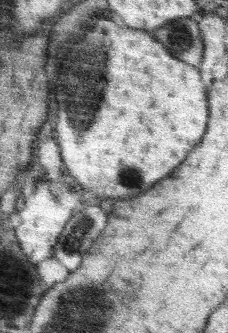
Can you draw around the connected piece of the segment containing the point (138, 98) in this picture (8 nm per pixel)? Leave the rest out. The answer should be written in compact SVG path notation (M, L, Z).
M97 16L97 20L84 22L82 29L75 33L62 46L49 51L49 55L55 57L50 62L47 96L59 102L53 132L62 163L83 190L97 194L97 201L139 196L169 176L201 142L207 128L207 86L201 82L201 74L195 66L173 58L166 45L145 30L125 28L117 19Z

